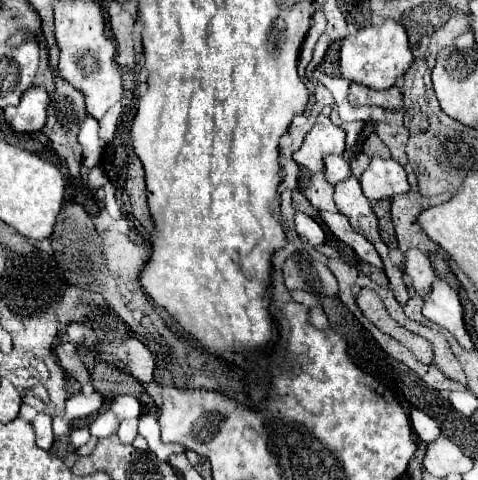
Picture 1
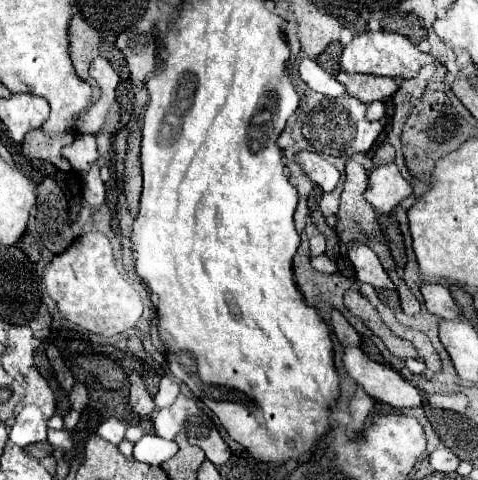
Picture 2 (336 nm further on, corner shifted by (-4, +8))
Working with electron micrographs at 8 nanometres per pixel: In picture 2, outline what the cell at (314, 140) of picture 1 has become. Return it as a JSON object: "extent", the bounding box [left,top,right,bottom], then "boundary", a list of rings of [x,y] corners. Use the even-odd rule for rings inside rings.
{"extent":[297,150,341,192],"boundary":[[[311,150],[299,152],[299,154],[297,154],[297,164],[299,164],[299,166],[305,170],[305,174],[307,174],[315,184],[319,184],[325,192],[333,190],[333,188],[337,186],[339,178],[341,178],[339,170],[337,170],[331,162],[323,160],[323,156],[319,156],[317,152],[311,152]]]}

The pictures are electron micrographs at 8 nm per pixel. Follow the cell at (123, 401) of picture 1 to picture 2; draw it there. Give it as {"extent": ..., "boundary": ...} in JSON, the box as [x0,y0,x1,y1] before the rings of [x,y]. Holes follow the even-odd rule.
{"extent":[99,416,125,444],"boundary":[[[109,416],[101,426],[99,426],[99,436],[101,438],[105,438],[105,440],[109,440],[109,442],[113,442],[113,444],[119,444],[121,440],[123,440],[123,436],[125,436],[125,422],[121,420],[121,418],[117,418],[117,416]]]}

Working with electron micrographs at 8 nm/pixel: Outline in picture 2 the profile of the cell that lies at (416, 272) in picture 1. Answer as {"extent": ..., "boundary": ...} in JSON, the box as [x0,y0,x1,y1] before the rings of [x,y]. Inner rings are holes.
{"extent":[421,282,461,320],"boundary":[[[423,282],[421,284],[421,294],[425,298],[425,306],[431,314],[441,316],[445,320],[453,320],[457,318],[461,312],[457,308],[457,304],[453,302],[449,290],[443,284],[431,284],[431,282]]]}

